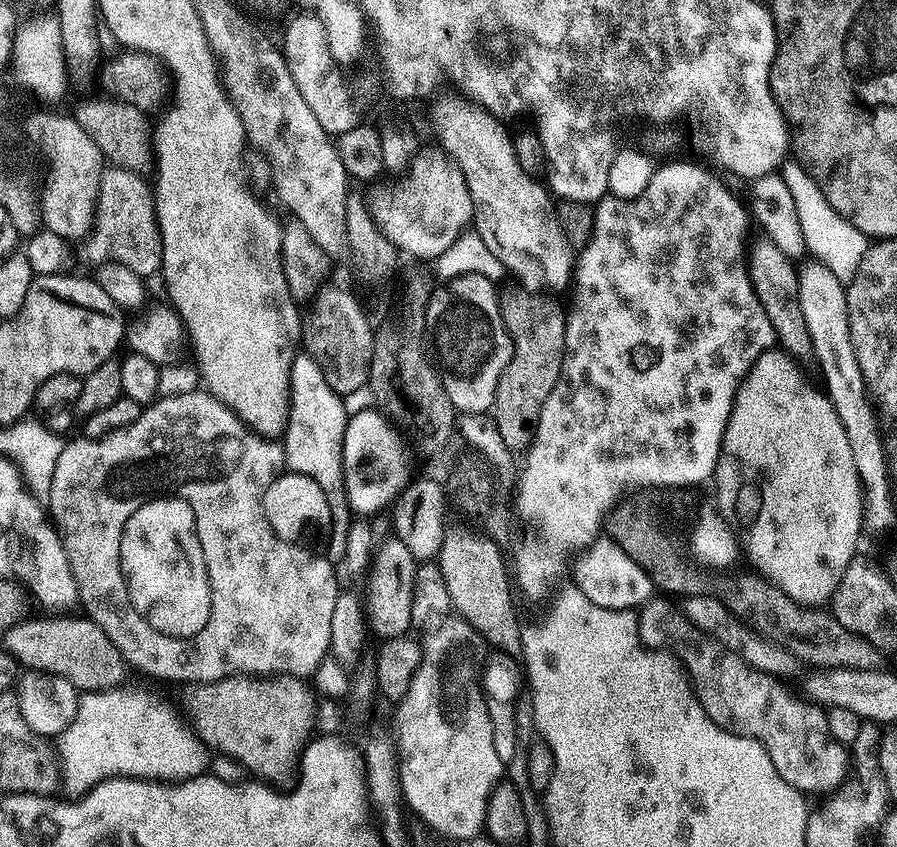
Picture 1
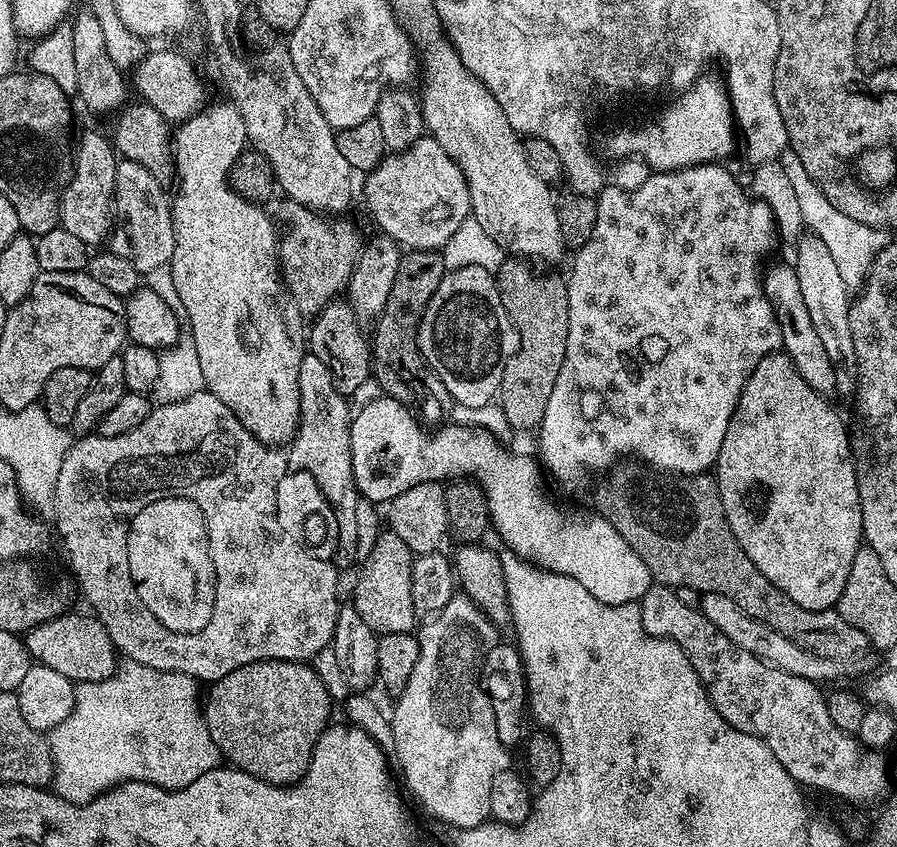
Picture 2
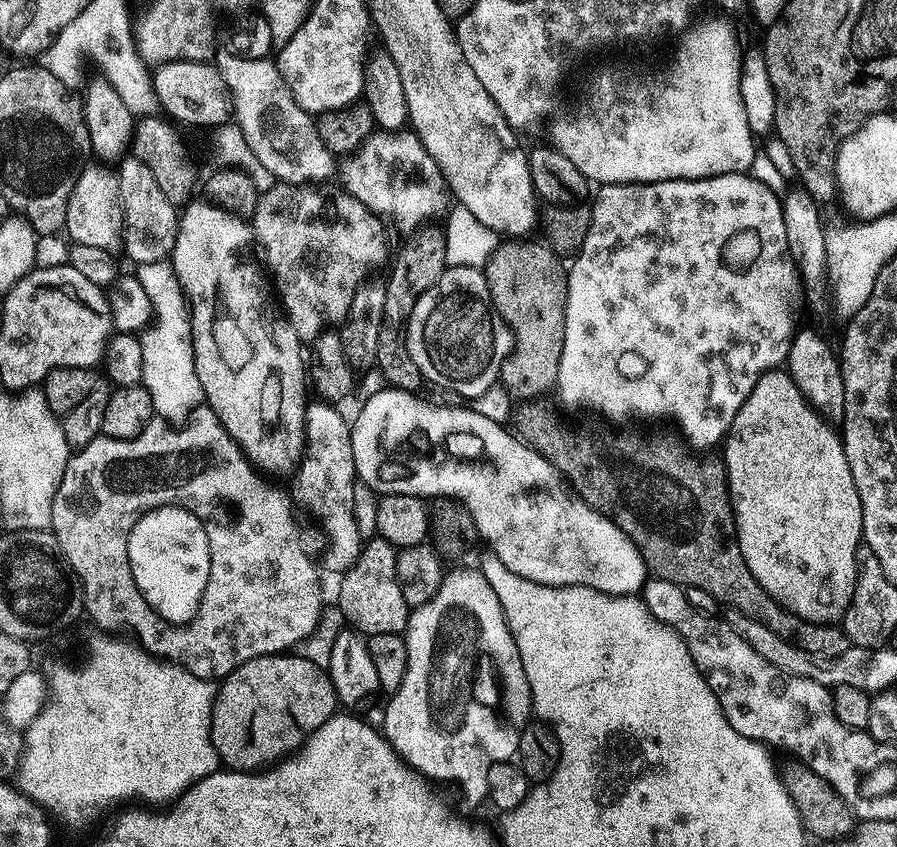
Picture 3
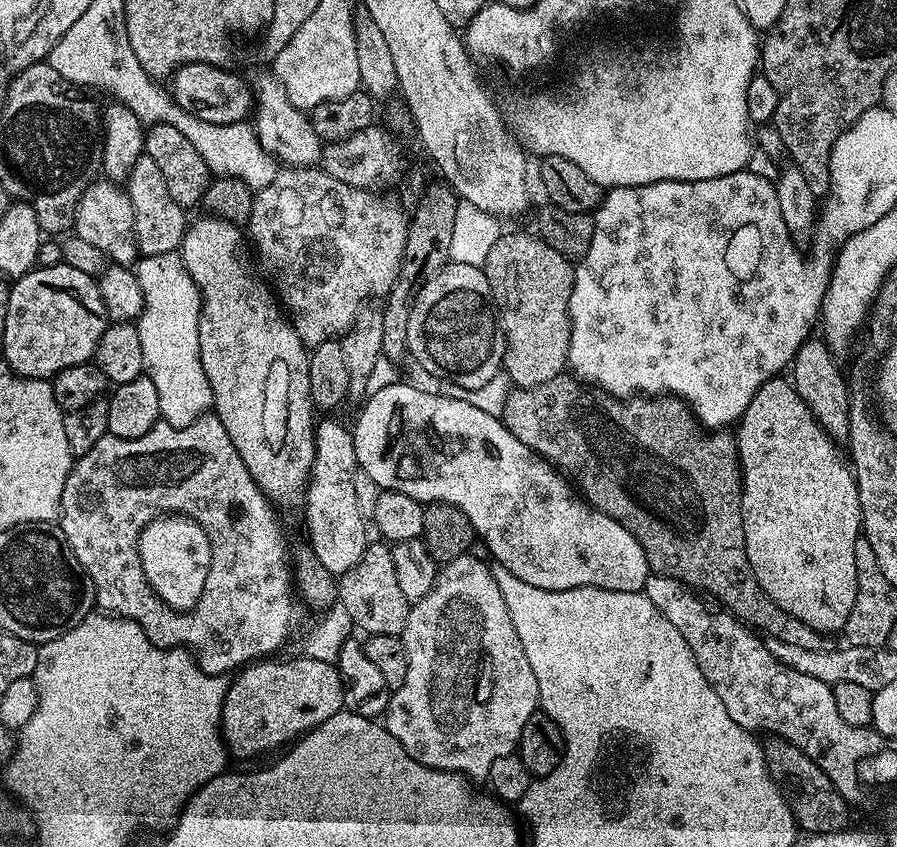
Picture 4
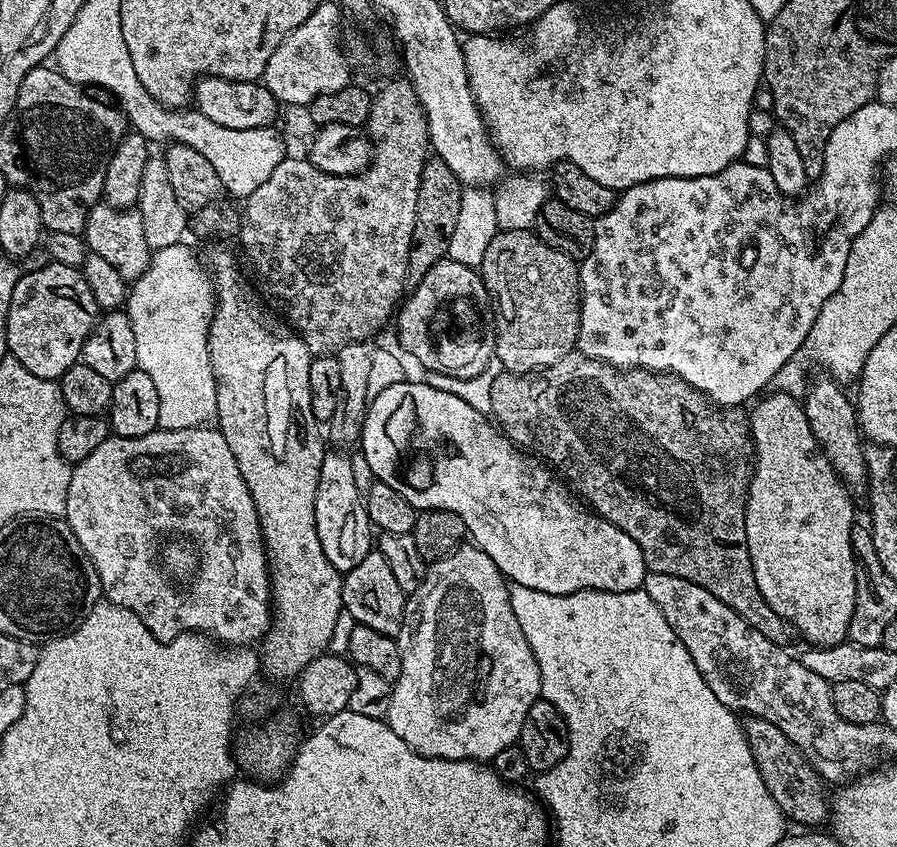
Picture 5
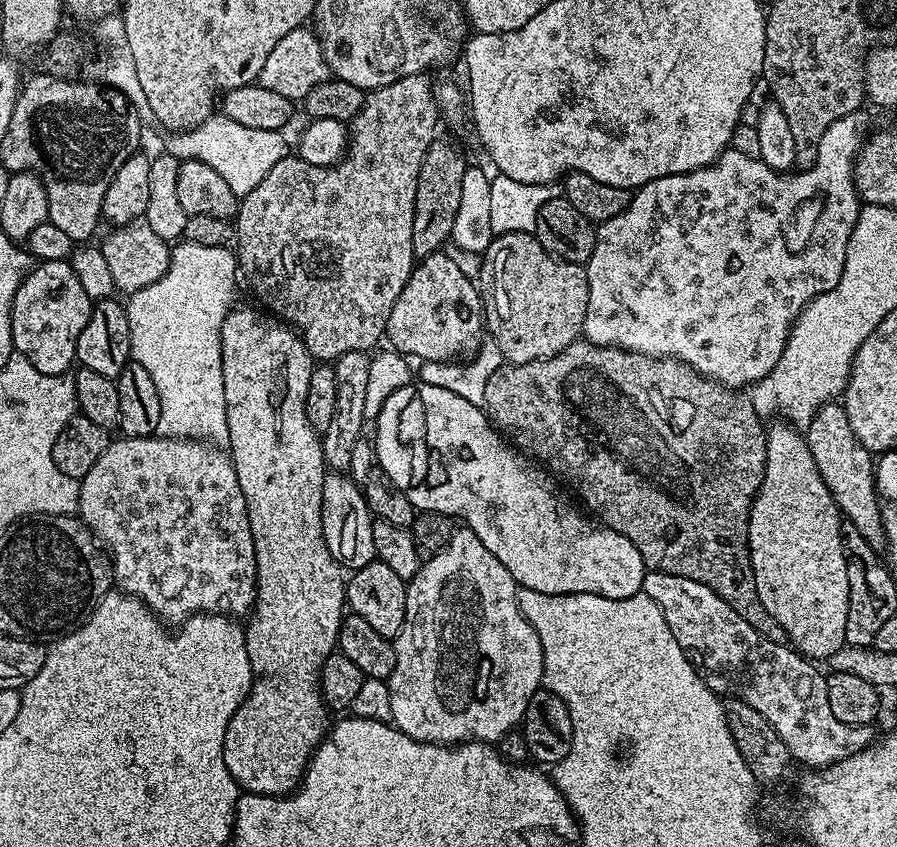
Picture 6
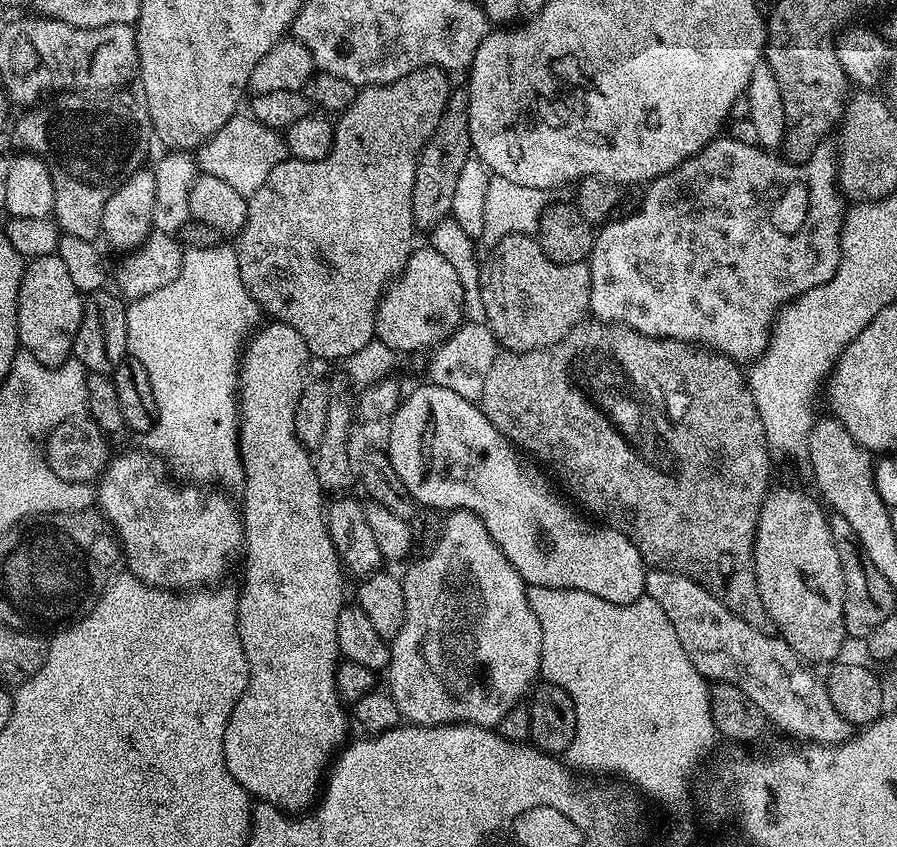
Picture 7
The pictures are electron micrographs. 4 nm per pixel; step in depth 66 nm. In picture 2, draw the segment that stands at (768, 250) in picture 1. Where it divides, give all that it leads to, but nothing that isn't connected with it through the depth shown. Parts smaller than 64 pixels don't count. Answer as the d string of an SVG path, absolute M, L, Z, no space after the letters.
M791 263L772 264L763 269L762 283L764 293L774 310L774 318L780 327L780 342L783 351L794 362L798 374L806 378L806 386L815 392L830 394L836 392L836 369L830 358L826 358L826 350L818 339L818 332L814 330L814 322L810 322L810 310L802 302L802 286L798 286L798 274Z

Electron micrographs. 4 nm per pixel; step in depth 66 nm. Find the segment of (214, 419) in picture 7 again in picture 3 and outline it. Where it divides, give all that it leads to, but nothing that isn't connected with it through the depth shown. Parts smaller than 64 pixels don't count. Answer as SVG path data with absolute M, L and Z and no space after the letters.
M159 260L139 265L134 275L150 294L154 323L140 336L142 346L142 387L150 394L153 413L169 422L183 421L204 400L202 382L194 370L192 322L188 301L180 291L171 263Z

